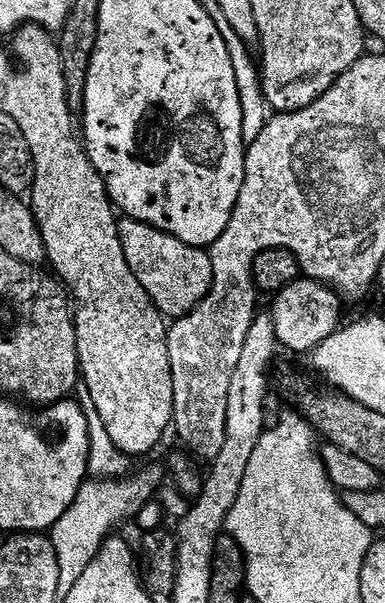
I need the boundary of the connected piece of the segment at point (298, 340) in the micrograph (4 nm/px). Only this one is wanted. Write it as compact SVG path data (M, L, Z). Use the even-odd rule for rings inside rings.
M301 277L295 279L286 289L275 292L270 308L270 314L274 323L276 342L281 348L288 351L315 351L322 341L326 341L341 326L340 303L341 296L337 295L331 287L323 283L315 283L313 279Z

